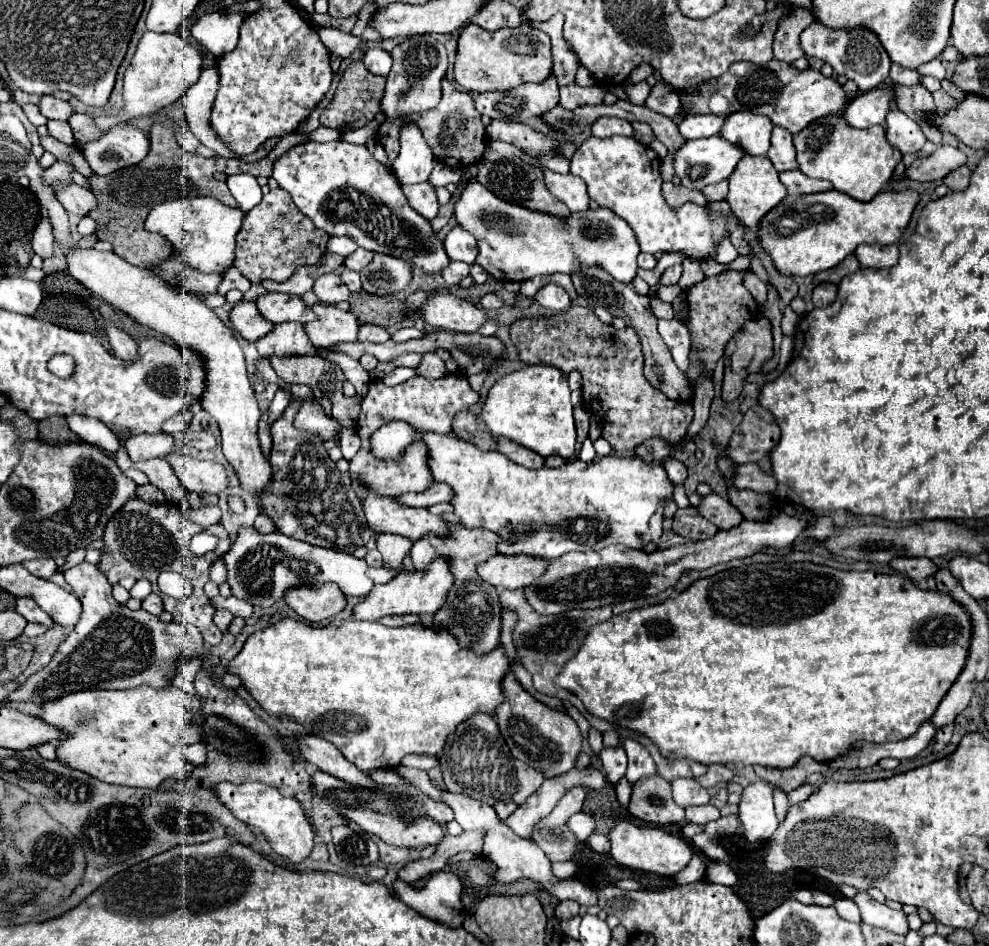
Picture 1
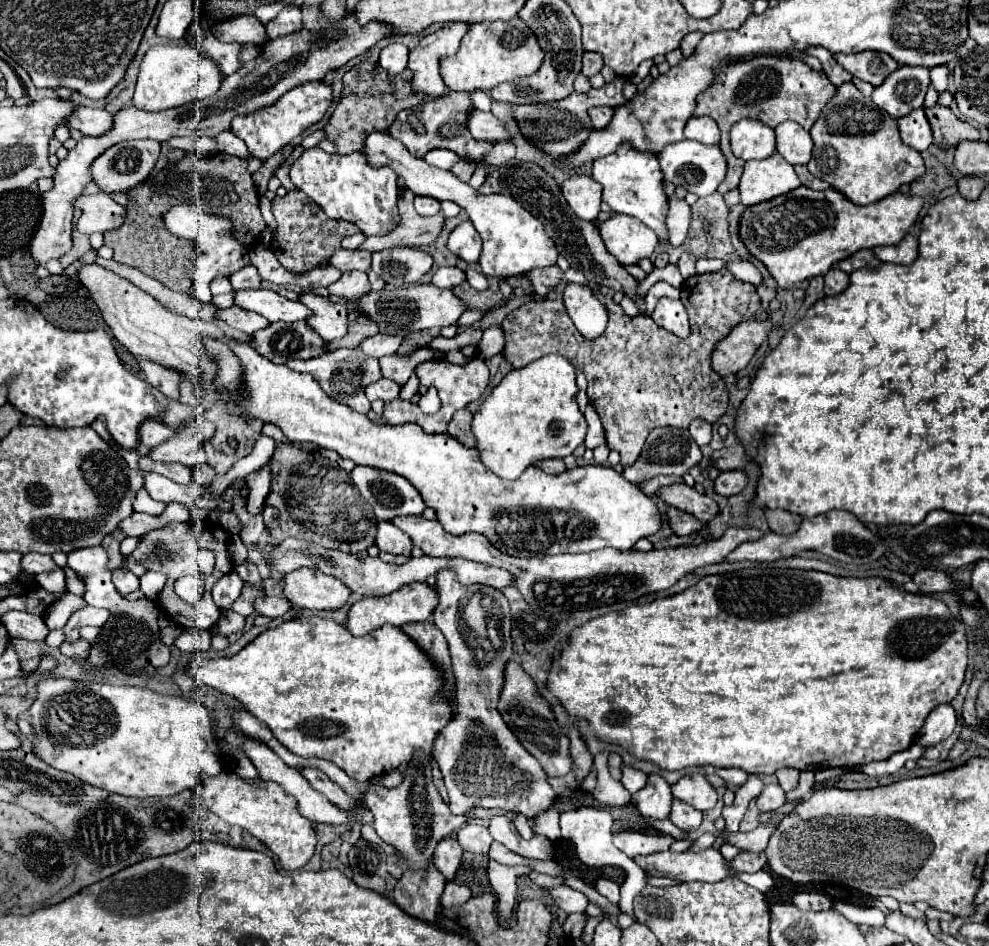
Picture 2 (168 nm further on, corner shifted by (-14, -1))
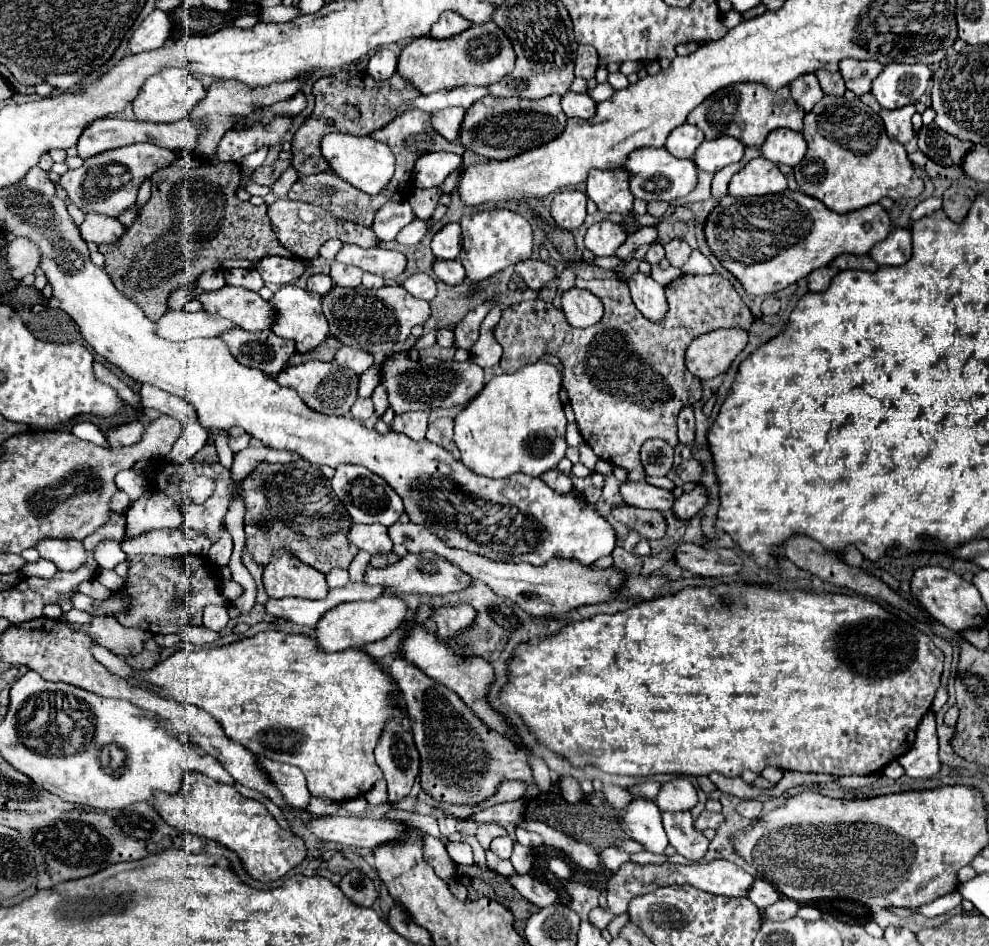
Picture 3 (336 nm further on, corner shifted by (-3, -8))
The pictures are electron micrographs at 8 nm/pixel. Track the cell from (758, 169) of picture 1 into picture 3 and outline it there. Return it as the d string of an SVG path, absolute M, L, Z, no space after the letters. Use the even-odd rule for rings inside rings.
M765 157L751 159L729 181L731 197L761 197L769 193L781 193L787 189L787 179L773 161Z

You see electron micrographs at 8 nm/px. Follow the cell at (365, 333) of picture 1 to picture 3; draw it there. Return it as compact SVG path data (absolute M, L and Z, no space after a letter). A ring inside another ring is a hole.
M341 347L339 353L335 355L335 361L337 361L339 365L347 365L349 369L353 369L353 371L359 373L359 375L373 365L371 353L361 351L361 349L353 349L353 347Z

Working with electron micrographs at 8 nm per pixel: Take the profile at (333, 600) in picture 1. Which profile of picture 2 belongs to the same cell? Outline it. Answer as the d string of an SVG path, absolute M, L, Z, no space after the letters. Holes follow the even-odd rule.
M298 568L284 576L284 596L298 608L334 610L346 604L350 588L316 568Z

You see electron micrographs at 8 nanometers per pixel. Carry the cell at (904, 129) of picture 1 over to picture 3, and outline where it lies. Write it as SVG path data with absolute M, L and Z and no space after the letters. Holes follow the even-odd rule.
M907 105L903 109L895 109L895 111L881 111L881 119L885 123L885 129L887 129L887 135L893 139L893 141L899 141L899 143L907 143L915 137L915 131L913 131L913 125L911 125L911 117L915 113L915 105Z

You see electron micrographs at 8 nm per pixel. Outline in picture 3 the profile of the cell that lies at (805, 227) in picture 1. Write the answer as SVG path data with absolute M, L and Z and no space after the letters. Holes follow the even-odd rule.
M787 189L783 193L763 195L763 197L745 197L745 199L741 197L737 199L729 195L723 197L707 219L705 237L707 237L707 245L723 263L723 267L729 269L743 283L749 295L771 295L775 291L789 287L799 279L805 279L811 271L819 267L827 267L835 257L843 253L867 255L871 247L881 243L891 233L891 229L893 229L891 217L879 203L841 215L827 209L823 203L819 203L817 199L801 191Z

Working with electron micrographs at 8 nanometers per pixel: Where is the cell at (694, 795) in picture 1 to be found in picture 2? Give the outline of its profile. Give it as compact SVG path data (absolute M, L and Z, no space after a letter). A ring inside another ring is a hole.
M698 772L682 776L676 784L672 784L672 796L698 810L710 810L718 800L712 784Z

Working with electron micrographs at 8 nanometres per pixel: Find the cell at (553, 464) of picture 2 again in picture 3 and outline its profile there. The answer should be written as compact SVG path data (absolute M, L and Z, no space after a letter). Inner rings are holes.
M551 469L551 471L543 473L543 475L541 475L541 481L545 481L551 489L555 489L555 491L559 491L559 493L567 493L567 491L573 489L571 479L569 479L565 473L561 473L559 469Z

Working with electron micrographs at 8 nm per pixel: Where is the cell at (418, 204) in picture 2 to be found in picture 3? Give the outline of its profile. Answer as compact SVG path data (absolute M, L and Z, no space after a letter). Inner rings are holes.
M399 201L399 203L387 203L383 209L377 211L375 221L373 221L373 231L379 237L379 241L393 241L397 233L415 221L415 213L409 205L409 201Z

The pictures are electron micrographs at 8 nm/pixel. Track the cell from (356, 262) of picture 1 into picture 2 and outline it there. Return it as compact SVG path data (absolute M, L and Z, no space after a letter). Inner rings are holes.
M336 250L330 256L328 266L338 268L340 272L350 272L350 270L368 270L370 268L370 254L366 250Z

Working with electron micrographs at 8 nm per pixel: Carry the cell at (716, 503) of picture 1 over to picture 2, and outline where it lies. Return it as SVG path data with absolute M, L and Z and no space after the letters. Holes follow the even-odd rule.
M686 484L664 486L658 490L656 496L662 502L666 502L666 504L670 504L682 512L696 516L700 522L708 522L718 514L718 506L712 498L696 492L692 486L686 486Z

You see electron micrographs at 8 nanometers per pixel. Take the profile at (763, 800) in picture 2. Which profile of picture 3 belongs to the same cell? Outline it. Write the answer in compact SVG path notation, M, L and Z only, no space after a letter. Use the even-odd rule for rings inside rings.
M749 799L749 801L739 803L737 813L741 813L743 817L749 817L749 819L755 819L755 817L759 817L761 809L763 809L763 803L759 799Z

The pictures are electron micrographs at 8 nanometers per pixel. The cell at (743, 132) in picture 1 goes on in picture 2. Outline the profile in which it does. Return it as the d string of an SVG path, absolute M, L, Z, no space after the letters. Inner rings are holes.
M740 120L730 130L730 148L736 158L762 160L776 152L774 130L758 120Z

